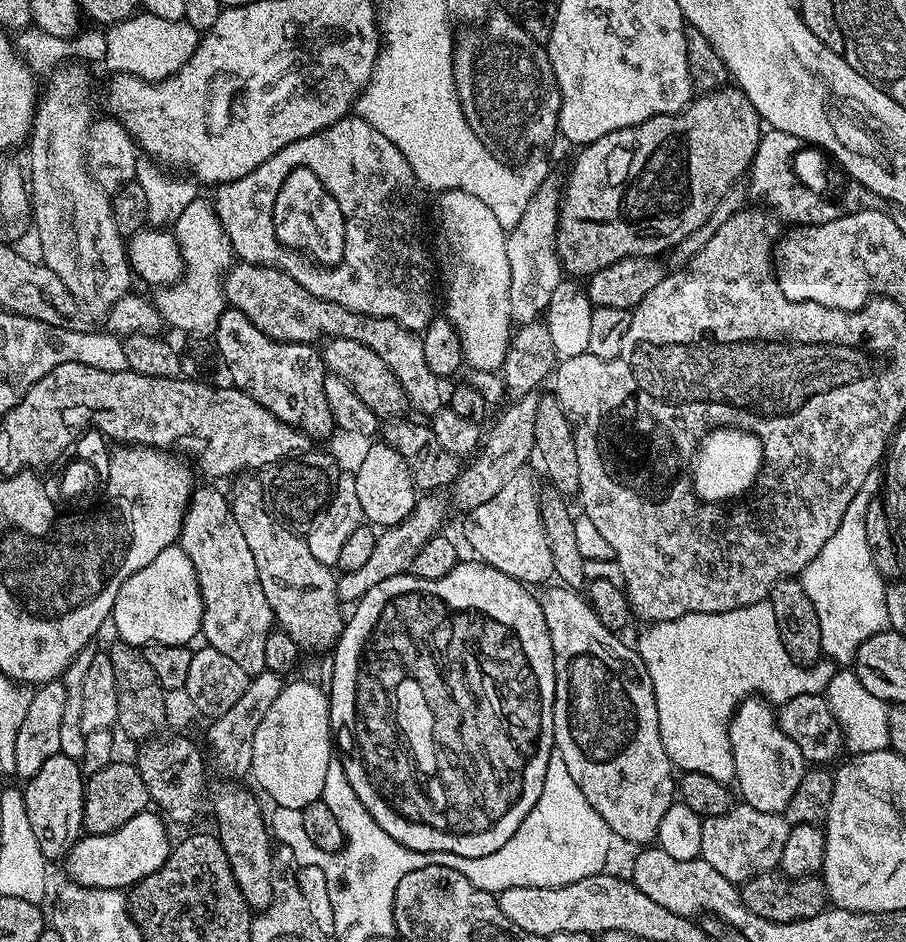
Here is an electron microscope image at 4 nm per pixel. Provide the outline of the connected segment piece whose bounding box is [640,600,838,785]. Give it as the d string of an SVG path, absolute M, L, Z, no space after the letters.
M767 600L751 604L726 614L697 614L685 611L673 620L658 620L647 625L640 636L640 660L648 671L647 683L652 688L660 688L658 722L664 720L662 746L672 759L673 765L681 773L697 772L706 774L718 782L731 785L736 778L734 754L728 737L728 723L736 713L736 705L755 694L764 698L773 698L784 684L784 700L798 698L798 694L824 694L828 683L838 674L833 661L824 658L811 668L795 664L778 634L778 622L774 610Z

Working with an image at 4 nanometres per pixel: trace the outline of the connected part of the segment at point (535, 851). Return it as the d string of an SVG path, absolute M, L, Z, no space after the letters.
M554 754L546 766L546 782L542 782L542 794L538 802L522 818L522 826L514 830L510 842L494 854L482 858L462 858L449 852L429 852L429 864L445 864L458 874L470 878L474 886L498 894L514 886L527 888L561 888L570 882L596 876L605 871L608 851L612 848L614 837L610 826L602 822L602 814L590 806L586 794L582 794L578 782L570 778L566 762L559 754Z

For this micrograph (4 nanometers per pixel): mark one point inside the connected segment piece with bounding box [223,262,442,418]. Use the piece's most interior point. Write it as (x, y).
(283, 309)

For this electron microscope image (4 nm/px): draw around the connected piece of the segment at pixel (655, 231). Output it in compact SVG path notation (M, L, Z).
M720 86L711 92L697 95L689 103L687 108L674 114L662 114L650 118L641 124L626 126L622 130L614 130L594 142L583 145L580 152L572 160L572 169L568 172L568 181L562 184L562 199L560 201L560 217L557 222L556 250L563 271L572 278L587 278L598 270L610 266L614 262L622 262L624 258L631 256L650 256L653 258L663 257L678 246L688 234L692 234L698 227L714 214L718 202L727 192L733 191L736 179L743 177L748 169L752 167L752 159L758 150L758 142L762 135L762 121L754 110L750 98L746 98L744 91L735 86Z

